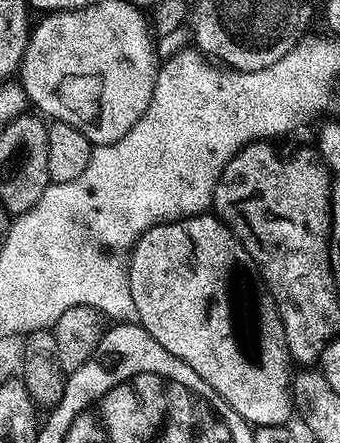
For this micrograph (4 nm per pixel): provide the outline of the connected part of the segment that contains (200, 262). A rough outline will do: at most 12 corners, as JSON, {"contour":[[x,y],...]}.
{"contour":[[213,213],[130,253],[137,322],[254,427],[292,415],[270,290]]}

